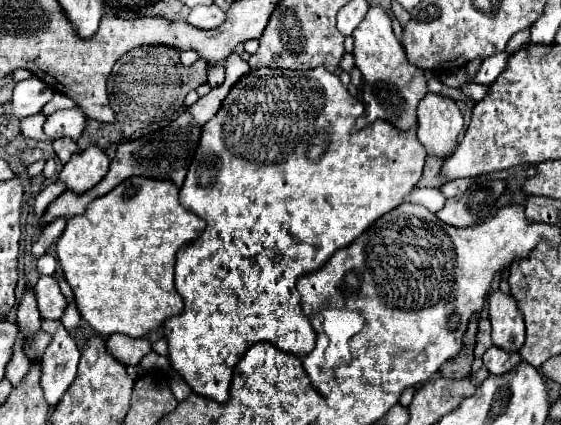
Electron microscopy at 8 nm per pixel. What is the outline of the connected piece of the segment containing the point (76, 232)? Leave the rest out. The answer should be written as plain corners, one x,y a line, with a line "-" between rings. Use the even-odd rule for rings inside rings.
130,177
108,195
94,199
84,215
68,219
66,231
56,241
58,261
68,285
72,287
82,319
104,337
120,333
132,339
142,339
162,327
168,317
180,315
184,301
174,287
176,251
198,239
204,227
206,223
198,215
180,205
176,185
168,181

